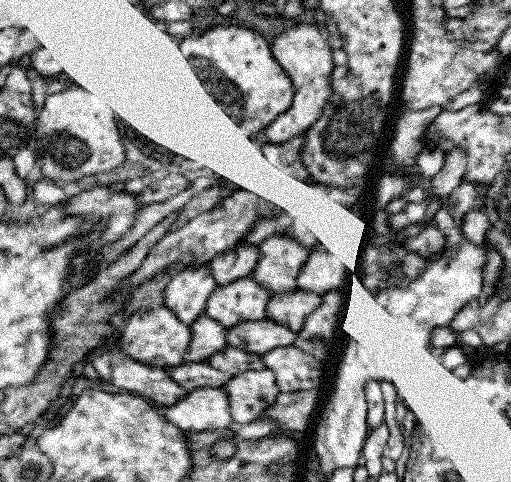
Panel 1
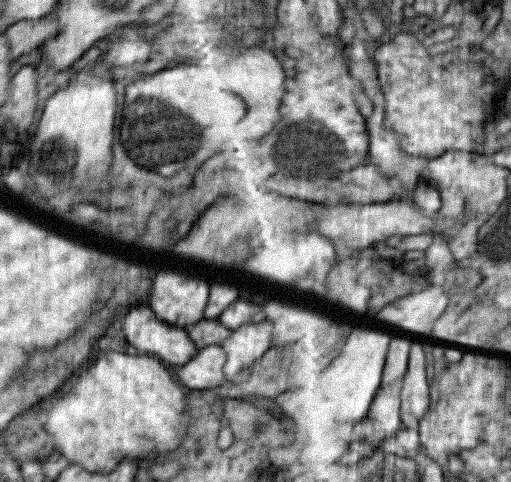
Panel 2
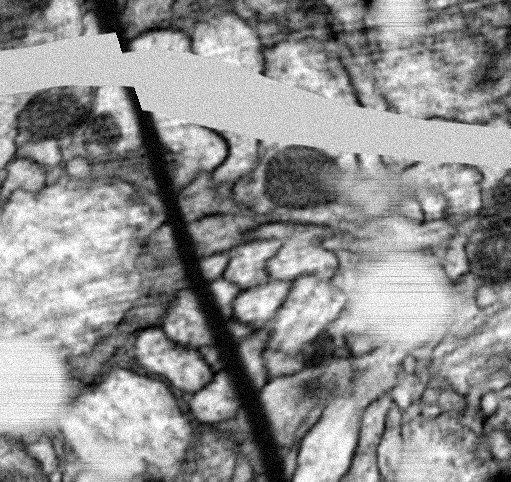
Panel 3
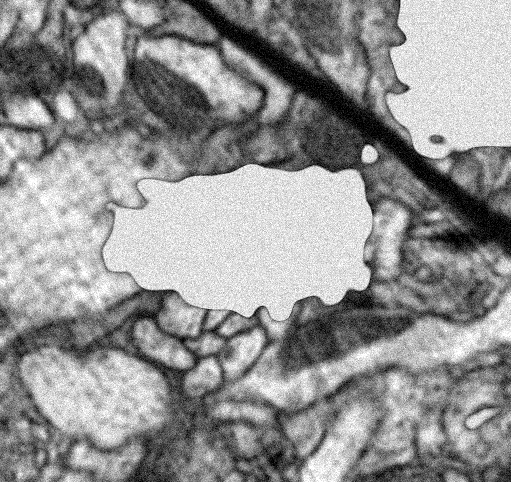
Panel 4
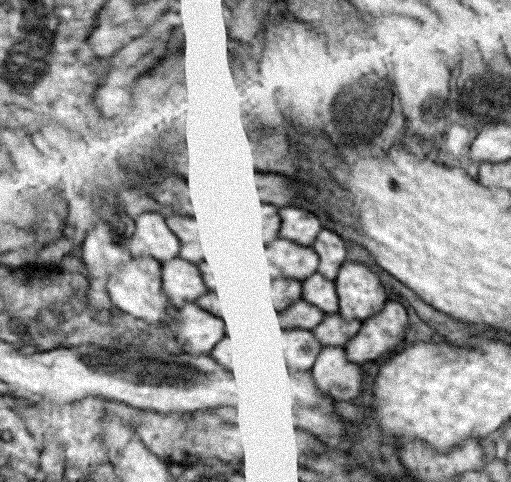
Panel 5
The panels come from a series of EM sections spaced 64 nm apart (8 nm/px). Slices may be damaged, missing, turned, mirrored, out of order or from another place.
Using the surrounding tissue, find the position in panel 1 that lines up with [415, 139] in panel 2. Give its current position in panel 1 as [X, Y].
[423, 93]

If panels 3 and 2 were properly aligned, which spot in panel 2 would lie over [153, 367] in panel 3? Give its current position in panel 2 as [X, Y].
[144, 345]

